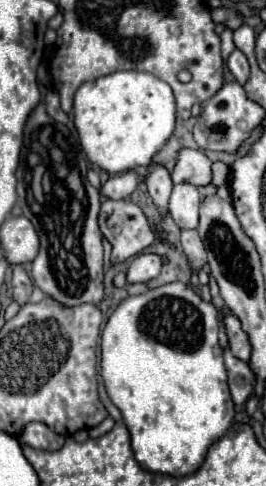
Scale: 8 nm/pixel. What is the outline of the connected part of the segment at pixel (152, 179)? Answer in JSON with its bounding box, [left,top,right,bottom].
[145,162,173,212]

